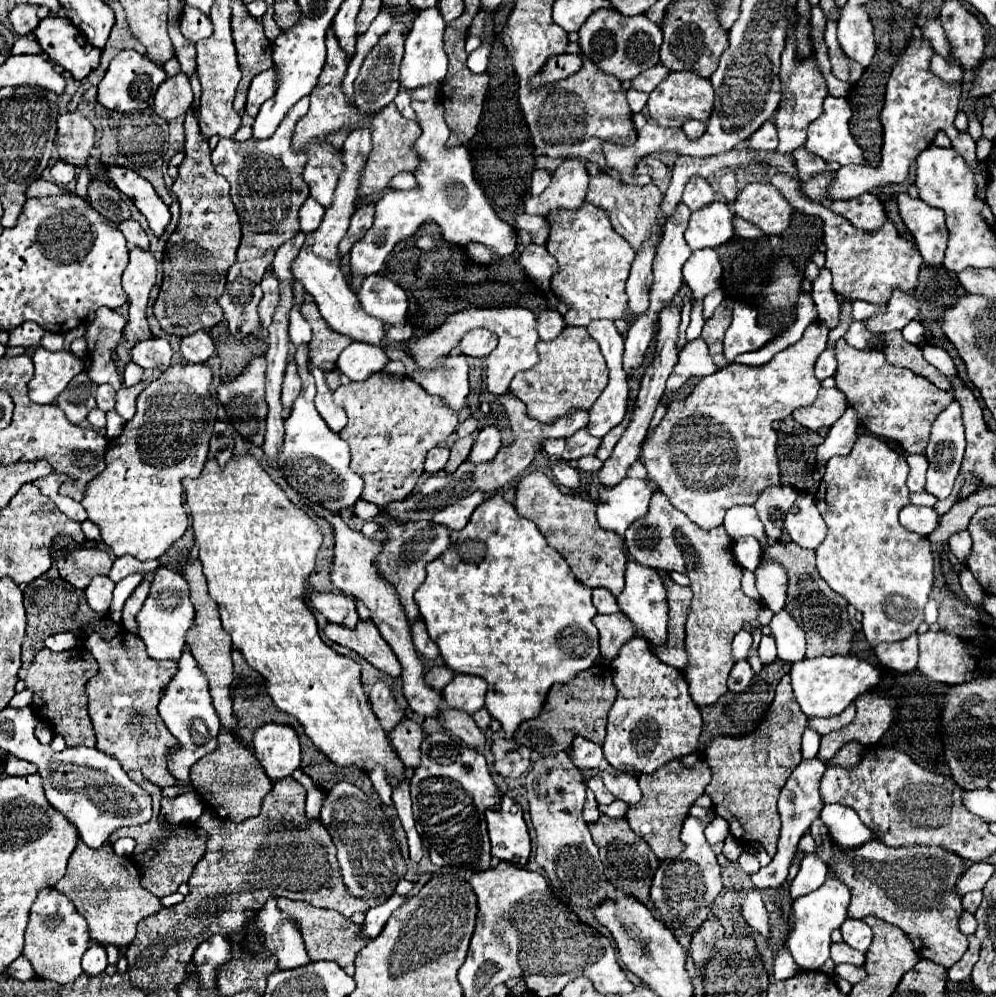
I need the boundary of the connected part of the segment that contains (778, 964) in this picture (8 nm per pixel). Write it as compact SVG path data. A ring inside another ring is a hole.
M785 943L779 947L777 955L775 955L775 965L773 965L773 979L775 981L783 981L789 979L793 975L799 973L797 963L793 963L793 957L789 955L789 949L785 947Z

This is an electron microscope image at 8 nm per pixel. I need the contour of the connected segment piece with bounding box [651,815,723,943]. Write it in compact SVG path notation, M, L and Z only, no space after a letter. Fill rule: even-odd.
M687 816L681 830L683 834L680 834L685 849L677 859L661 861L651 887L651 901L655 903L661 921L667 927L681 927L681 929L675 929L675 935L679 937L681 943L687 943L693 931L697 929L697 925L701 925L707 919L715 897L723 889L717 857L711 847L705 847L706 843L708 844L704 837L705 827L696 817Z

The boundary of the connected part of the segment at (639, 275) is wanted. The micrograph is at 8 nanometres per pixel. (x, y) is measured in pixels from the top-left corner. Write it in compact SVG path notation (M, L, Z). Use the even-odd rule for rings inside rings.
M645 241L633 261L631 275L627 279L627 295L629 295L629 311L631 311L629 323L633 323L635 317L645 313L649 307L649 287L651 287L651 279L653 279L653 271L651 271L653 257L655 257L653 241Z

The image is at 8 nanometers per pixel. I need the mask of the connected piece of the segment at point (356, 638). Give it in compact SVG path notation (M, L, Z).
M361 619L355 629L341 627L341 625L335 625L335 623L327 623L323 627L323 631L325 631L327 639L355 651L359 657L369 661L379 671L383 671L391 677L401 675L399 659L395 657L391 647L385 643L377 625L371 619Z

